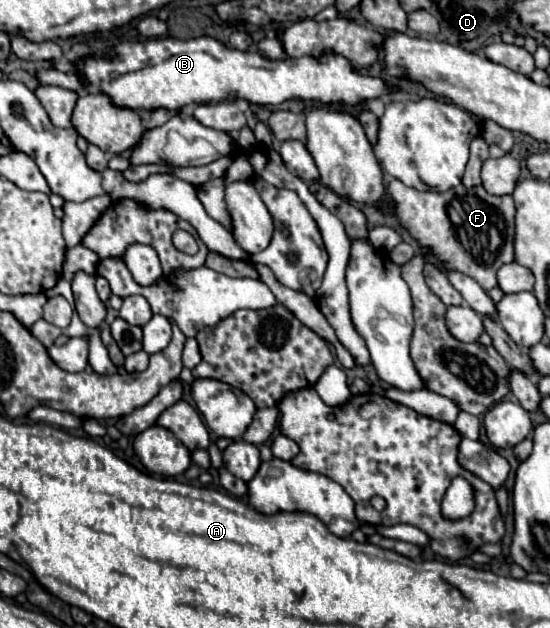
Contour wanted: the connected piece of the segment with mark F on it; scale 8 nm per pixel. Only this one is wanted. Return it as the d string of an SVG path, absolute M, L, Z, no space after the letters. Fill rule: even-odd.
M391 181L387 185L389 197L395 201L395 215L399 217L399 223L411 233L415 241L429 247L447 267L461 271L469 277L473 277L483 289L497 287L497 271L515 261L515 203L511 195L489 195L483 187L467 189L465 185L457 185L445 193L433 193L433 191L417 191L401 181Z

